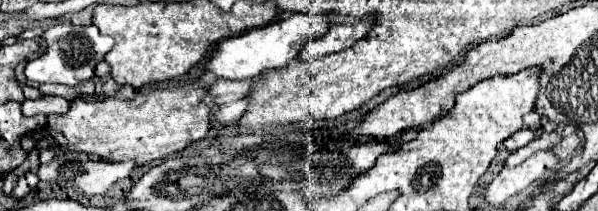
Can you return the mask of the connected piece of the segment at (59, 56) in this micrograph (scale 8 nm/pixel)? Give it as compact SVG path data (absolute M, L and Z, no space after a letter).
M60 22L56 26L50 26L42 34L44 42L48 44L44 54L30 60L24 68L24 76L30 82L54 82L64 86L78 86L84 80L90 80L94 76L94 66L98 60L106 56L106 52L114 46L114 40L110 36L102 36L96 26L74 26L70 22Z

